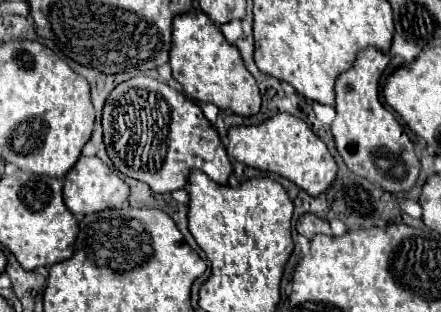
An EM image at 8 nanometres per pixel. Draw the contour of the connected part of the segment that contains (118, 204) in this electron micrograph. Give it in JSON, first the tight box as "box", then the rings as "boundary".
{"box":[64,156,128,216],"boundary":[[[80,156],[64,178],[64,204],[76,216],[86,216],[106,208],[122,208],[128,204],[128,186],[100,158]]]}

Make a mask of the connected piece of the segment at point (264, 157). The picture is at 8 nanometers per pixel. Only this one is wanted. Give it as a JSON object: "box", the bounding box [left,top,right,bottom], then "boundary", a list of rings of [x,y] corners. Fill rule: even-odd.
{"box":[226,112,338,196],"boundary":[[[280,112],[258,126],[230,126],[226,150],[230,158],[262,172],[280,174],[312,196],[324,192],[324,188],[332,184],[338,170],[326,144],[308,128],[304,120],[286,112]]]}

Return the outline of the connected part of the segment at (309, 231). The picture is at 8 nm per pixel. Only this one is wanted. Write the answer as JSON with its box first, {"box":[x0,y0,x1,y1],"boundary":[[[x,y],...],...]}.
{"box":[296,214,332,240],"boundary":[[[302,214],[296,222],[296,230],[298,234],[306,236],[308,240],[312,240],[316,234],[330,234],[332,236],[332,230],[330,230],[330,224],[322,218],[318,218],[316,214]]]}

